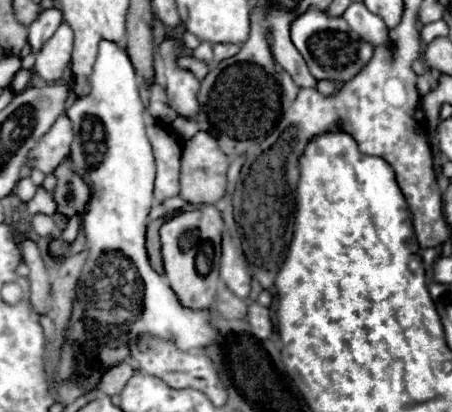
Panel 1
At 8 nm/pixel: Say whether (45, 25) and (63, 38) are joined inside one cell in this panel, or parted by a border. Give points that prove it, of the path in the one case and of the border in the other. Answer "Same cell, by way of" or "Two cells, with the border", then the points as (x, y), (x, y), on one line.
Two cells, with the border (36, 54), (43, 48), (43, 45), (53, 36), (53, 33), (55, 33), (55, 31), (59, 28), (59, 25), (62, 22), (64, 22)

